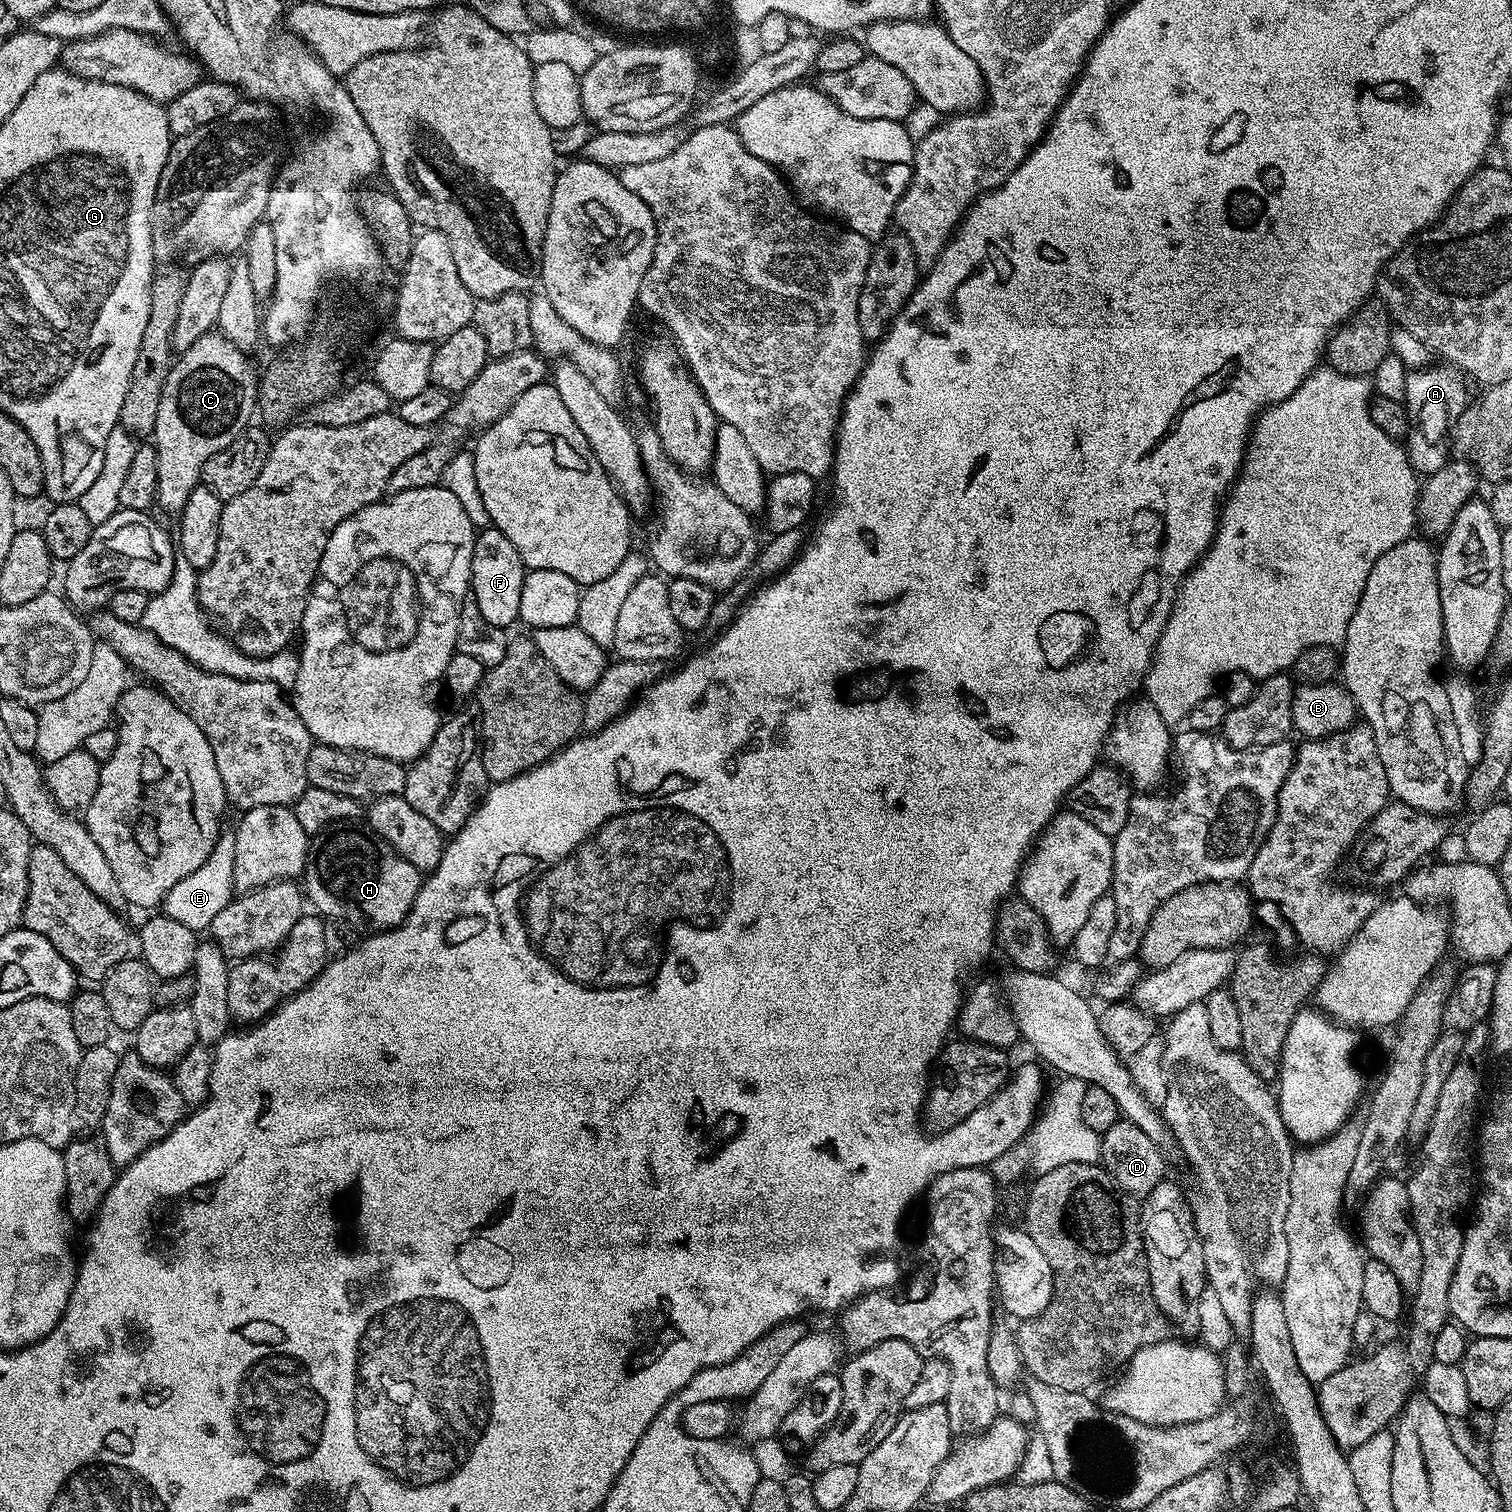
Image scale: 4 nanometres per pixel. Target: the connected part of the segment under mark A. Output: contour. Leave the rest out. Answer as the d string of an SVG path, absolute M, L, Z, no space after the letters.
M1429 366L1409 371L1406 378L1406 398L1402 401L1408 409L1408 438L1406 451L1412 469L1417 474L1429 476L1450 459L1450 437L1456 419L1470 403L1465 377L1451 366Z

